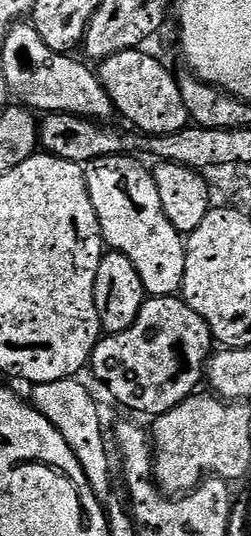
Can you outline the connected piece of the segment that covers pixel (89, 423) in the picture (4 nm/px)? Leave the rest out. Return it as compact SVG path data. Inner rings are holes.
M69 377L57 382L34 385L29 394L30 403L35 407L61 434L71 446L76 460L83 466L88 484L96 496L96 500L107 512L111 509L111 501L115 499L115 492L111 486L111 460L107 454L105 427L100 421L97 404L93 401L84 381Z

